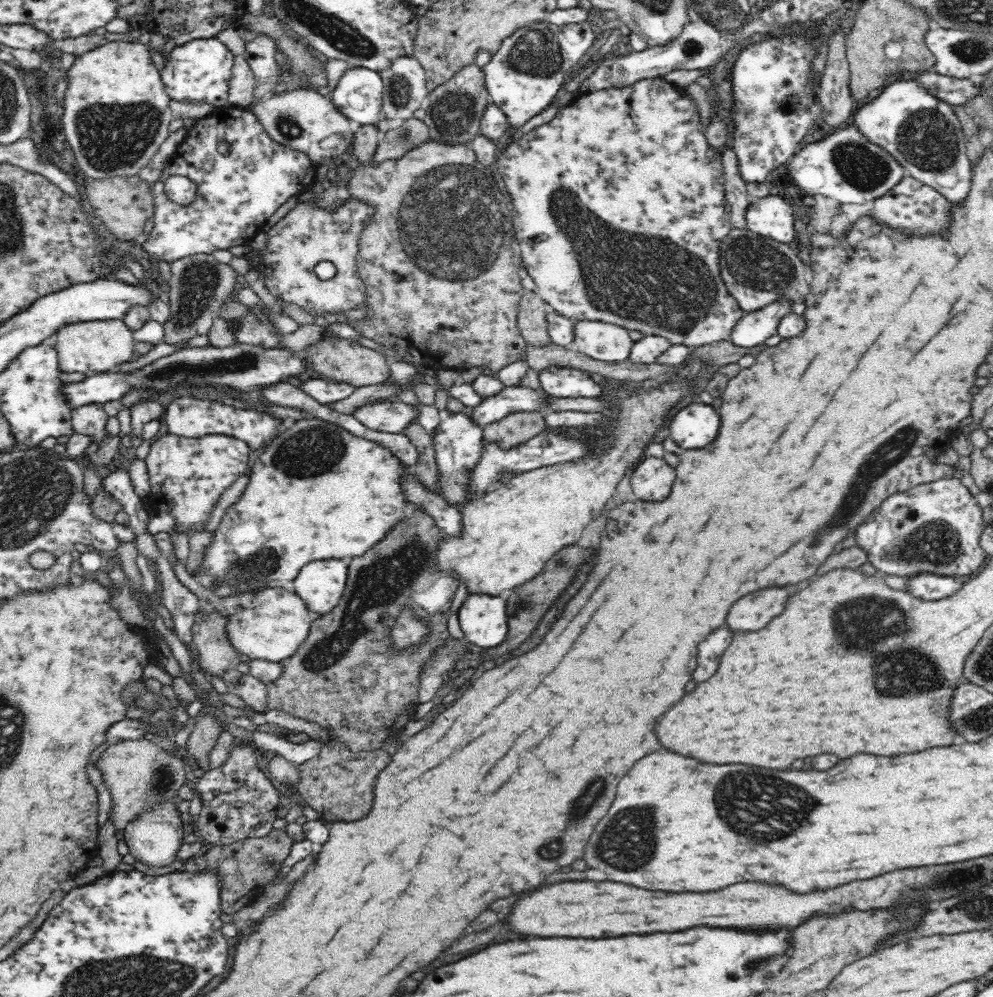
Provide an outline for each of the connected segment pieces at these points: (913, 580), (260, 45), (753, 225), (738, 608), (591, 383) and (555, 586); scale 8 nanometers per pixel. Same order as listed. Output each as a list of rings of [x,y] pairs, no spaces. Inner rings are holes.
[[[928,572],[916,574],[908,578],[908,593],[915,598],[926,601],[938,601],[956,595],[963,583],[958,583],[955,577],[938,576]]]
[[[254,36],[246,42],[246,60],[256,78],[280,76],[280,65],[274,60],[273,44],[268,36]]]
[[[770,194],[766,198],[750,200],[746,222],[747,228],[760,236],[795,244],[798,234],[794,228],[792,208],[778,196]]]
[[[766,588],[762,592],[752,592],[730,608],[726,626],[732,632],[756,632],[782,612],[786,598],[788,592],[784,588]]]
[[[548,366],[538,372],[540,388],[555,398],[592,397],[603,394],[602,387],[588,373],[572,367]]]
[[[568,546],[568,548],[562,548],[562,552],[558,552],[558,556],[552,556],[548,559],[542,572],[536,575],[536,578],[528,580],[525,584],[516,587],[510,598],[507,600],[507,612],[509,613],[508,619],[508,636],[504,640],[504,646],[508,650],[512,648],[518,648],[530,634],[532,630],[536,628],[536,624],[540,622],[542,614],[550,608],[550,604],[556,600],[556,596],[570,584],[574,572],[578,570],[580,562],[584,562],[586,558],[590,558],[590,550],[586,548],[580,548],[580,546]]]

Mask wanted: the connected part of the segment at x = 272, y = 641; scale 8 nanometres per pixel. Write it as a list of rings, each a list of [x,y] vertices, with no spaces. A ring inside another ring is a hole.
[[[161,532],[154,535],[154,542],[171,562],[174,575],[181,584],[196,595],[206,607],[213,608],[220,615],[228,617],[226,624],[228,640],[246,660],[264,659],[280,663],[281,660],[292,656],[308,638],[314,617],[309,614],[306,603],[294,591],[286,591],[283,587],[270,587],[242,596],[219,596],[216,592],[198,584],[194,576],[186,570],[185,562],[180,562],[176,558],[170,533]],[[235,606],[241,606],[241,609],[236,610]]]

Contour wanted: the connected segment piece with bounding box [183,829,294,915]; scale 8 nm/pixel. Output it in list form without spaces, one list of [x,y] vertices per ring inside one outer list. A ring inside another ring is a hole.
[[[272,829],[266,836],[247,838],[229,845],[214,845],[202,856],[190,857],[183,863],[184,871],[214,871],[220,879],[220,909],[233,915],[249,904],[249,896],[257,888],[262,888],[274,880],[282,862],[288,858],[294,842],[283,829]]]

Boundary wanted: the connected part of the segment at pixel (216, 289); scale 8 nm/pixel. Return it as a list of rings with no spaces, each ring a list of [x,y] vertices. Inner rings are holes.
[[[196,254],[180,258],[180,260],[171,262],[170,269],[172,272],[168,286],[170,289],[168,296],[170,316],[163,324],[163,342],[166,344],[182,344],[182,342],[188,342],[196,336],[207,334],[214,318],[219,317],[218,313],[222,304],[232,298],[232,292],[238,287],[236,284],[238,273],[229,264],[216,261],[212,254]]]

